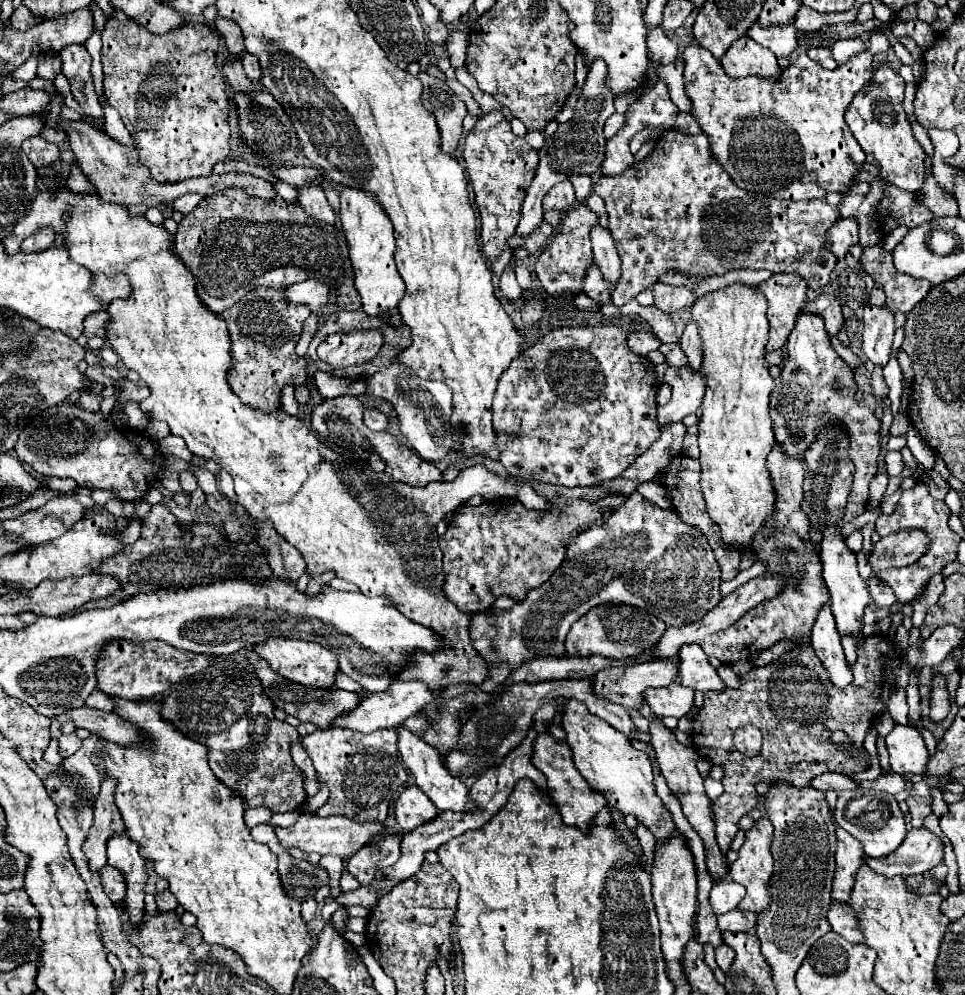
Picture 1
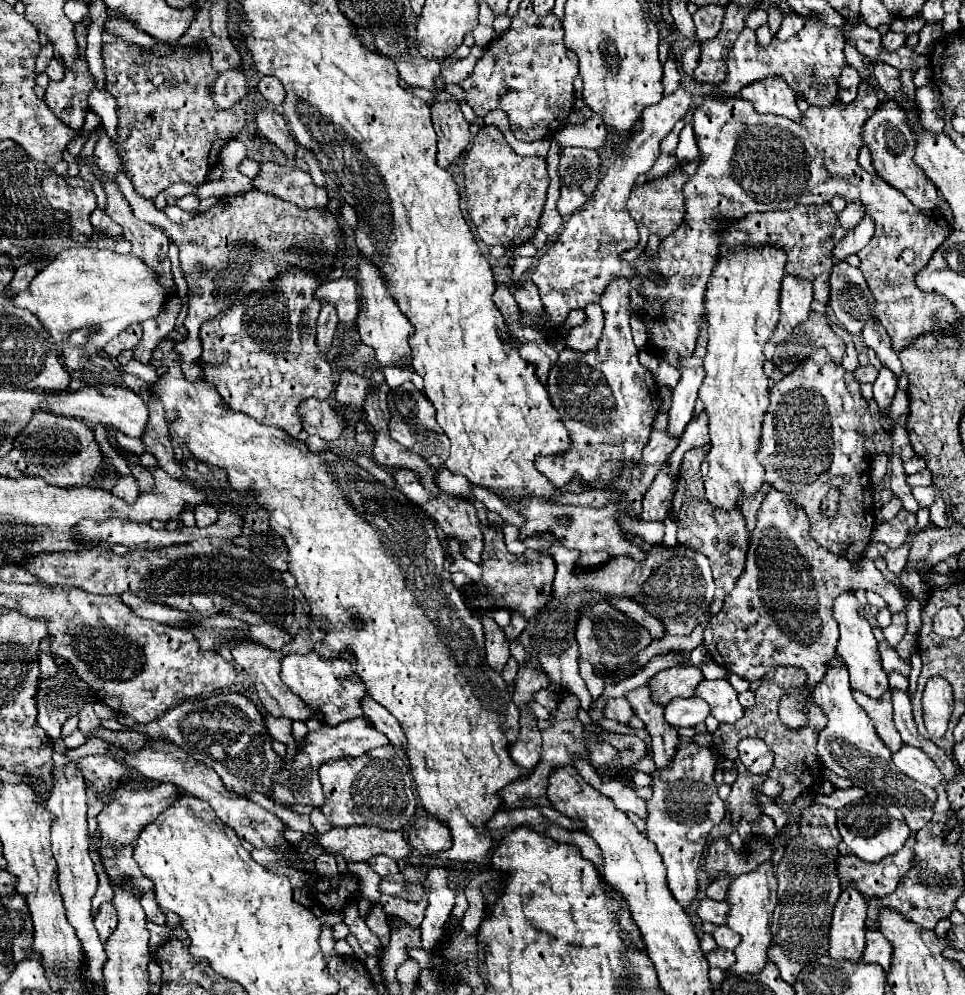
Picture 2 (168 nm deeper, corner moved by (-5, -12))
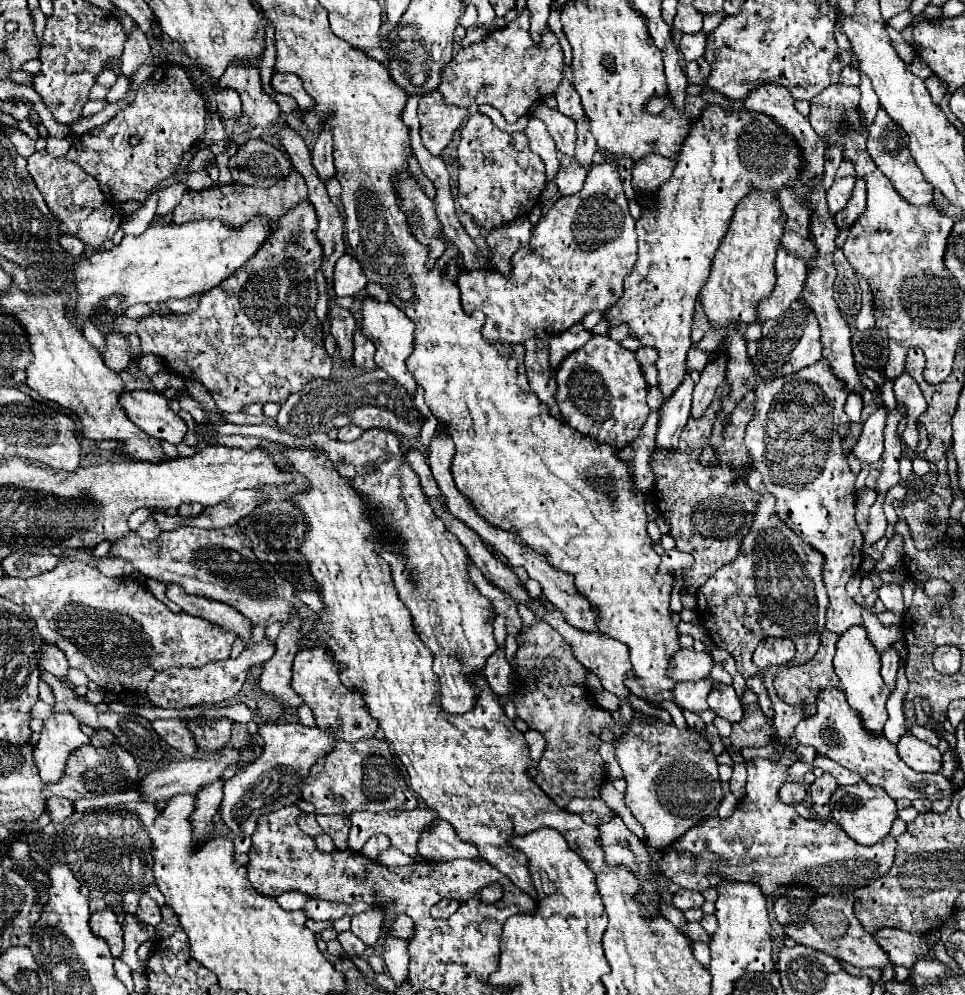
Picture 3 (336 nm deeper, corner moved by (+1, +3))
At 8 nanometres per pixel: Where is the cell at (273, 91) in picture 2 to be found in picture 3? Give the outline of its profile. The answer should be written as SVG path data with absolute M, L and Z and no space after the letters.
M276 73L272 77L272 87L278 93L286 93L290 97L294 97L294 101L300 105L300 109L312 109L312 97L306 93L306 89L302 87L302 81L296 75L288 75L288 73Z

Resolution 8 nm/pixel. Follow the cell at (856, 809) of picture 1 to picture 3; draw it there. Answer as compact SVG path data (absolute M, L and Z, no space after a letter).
M860 781L856 785L846 785L846 787L838 787L832 793L830 799L830 809L832 809L832 817L834 821L858 843L862 845L874 845L880 839L884 839L890 833L892 821L896 819L896 803L894 799L888 797L888 793L884 789L880 789L878 785L870 785L866 781Z

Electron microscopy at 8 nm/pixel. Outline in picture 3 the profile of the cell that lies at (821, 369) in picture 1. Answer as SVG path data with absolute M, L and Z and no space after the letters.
M822 359L790 377L760 383L756 389L756 413L746 429L744 443L752 465L762 473L768 493L776 499L776 515L802 541L824 555L822 579L830 599L826 629L844 633L852 625L862 625L860 605L846 593L846 583L862 565L862 533L854 521L854 481L842 451L838 425L848 425L844 413L848 397L846 385L836 379Z

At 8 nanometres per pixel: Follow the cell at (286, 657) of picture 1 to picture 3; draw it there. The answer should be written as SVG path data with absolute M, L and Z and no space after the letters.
M302 649L294 657L294 669L292 669L292 689L302 697L302 701L312 709L316 717L316 725L320 729L332 729L336 733L338 741L360 741L364 737L376 735L376 719L368 715L364 699L360 693L352 693L350 689L344 689L340 681L340 665L332 661L332 657L320 649Z

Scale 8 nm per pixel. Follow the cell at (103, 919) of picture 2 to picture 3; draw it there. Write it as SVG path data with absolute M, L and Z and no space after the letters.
M106 909L106 911L94 913L94 915L90 917L90 929L92 929L92 933L96 933L98 937L102 937L102 939L108 943L112 957L120 957L124 931L122 931L122 927L120 927L118 921L116 921L114 911Z

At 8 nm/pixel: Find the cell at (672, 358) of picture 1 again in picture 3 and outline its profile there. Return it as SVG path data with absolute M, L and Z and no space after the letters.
M640 347L636 353L636 359L638 359L638 363L640 365L652 365L652 363L656 363L656 349L652 349L652 347Z

